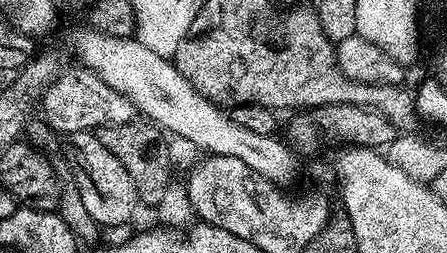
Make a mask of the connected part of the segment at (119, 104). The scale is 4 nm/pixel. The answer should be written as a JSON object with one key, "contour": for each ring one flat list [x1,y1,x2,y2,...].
{"contour":[[66,68,58,73,55,83,51,83,51,87,44,95,43,109,45,105,46,117,44,120,50,130,57,132,58,129,62,135,88,133,100,131,107,125,122,125,134,120,133,104,119,91,115,91,115,87,109,87,98,73,92,73,90,69,76,68]]}

